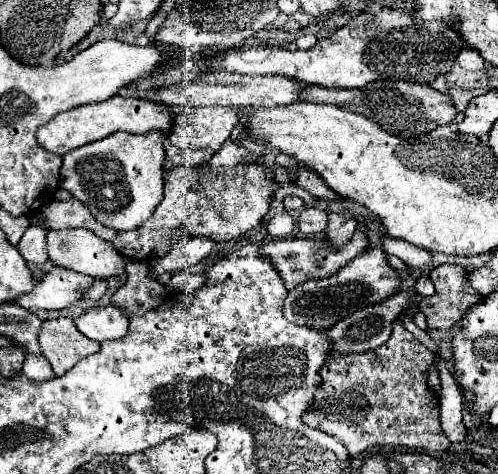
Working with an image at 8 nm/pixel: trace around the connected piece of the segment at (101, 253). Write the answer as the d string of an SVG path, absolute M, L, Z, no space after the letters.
M88 229L48 231L48 235L46 235L46 251L48 251L48 259L54 265L60 265L64 269L70 269L70 271L76 271L76 273L82 273L82 275L100 277L100 279L122 275L124 265L126 265L126 259L112 247L112 243L106 243L104 239L100 239L98 235L94 235Z

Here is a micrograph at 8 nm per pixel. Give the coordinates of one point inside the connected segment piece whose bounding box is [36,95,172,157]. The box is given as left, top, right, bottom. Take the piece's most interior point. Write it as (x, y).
(81, 125)

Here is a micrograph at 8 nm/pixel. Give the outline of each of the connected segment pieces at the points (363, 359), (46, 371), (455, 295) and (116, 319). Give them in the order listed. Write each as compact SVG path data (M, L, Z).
M396 319L392 327L390 339L364 353L338 353L330 355L326 359L326 365L322 367L322 385L318 387L312 403L312 411L304 415L304 423L308 427L316 427L332 437L336 437L350 453L350 457L356 457L366 451L376 451L384 445L402 445L408 449L424 449L424 451L436 451L442 453L450 441L442 433L440 427L440 399L428 391L426 385L426 373L430 363L434 361L434 353L424 347L410 331L402 327L402 321Z
M28 355L24 361L24 375L32 381L48 381L54 377L54 371L44 355Z
M442 263L438 267L434 267L428 277L432 279L434 287L436 287L436 293L432 297L424 297L420 303L418 303L418 309L426 315L426 321L428 321L428 329L440 329L440 331L448 331L452 329L462 317L464 313L476 305L482 295L470 285L470 281L466 279L468 277L468 269L466 267L460 267L460 265L452 265L452 263Z
M96 307L86 311L84 315L76 317L76 327L94 341L106 341L106 339L120 339L128 333L128 317L120 315L116 307Z

